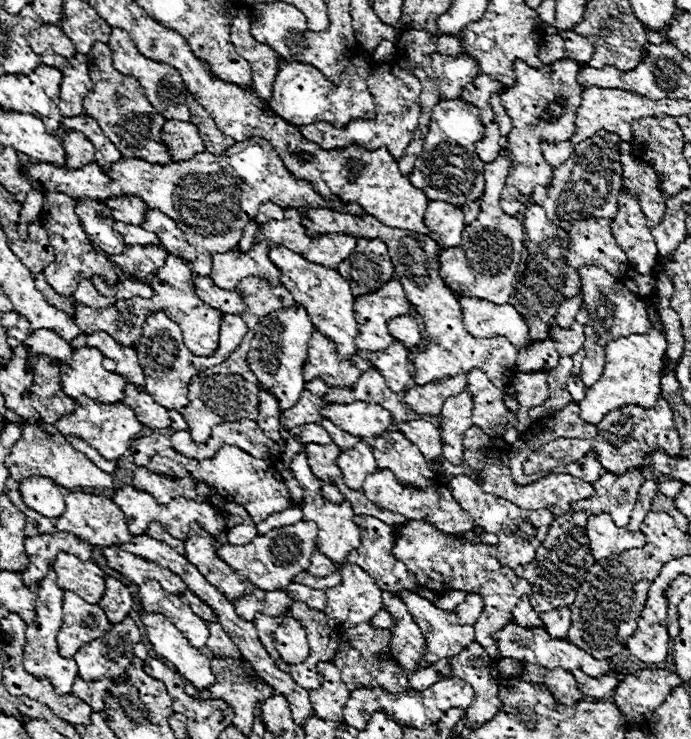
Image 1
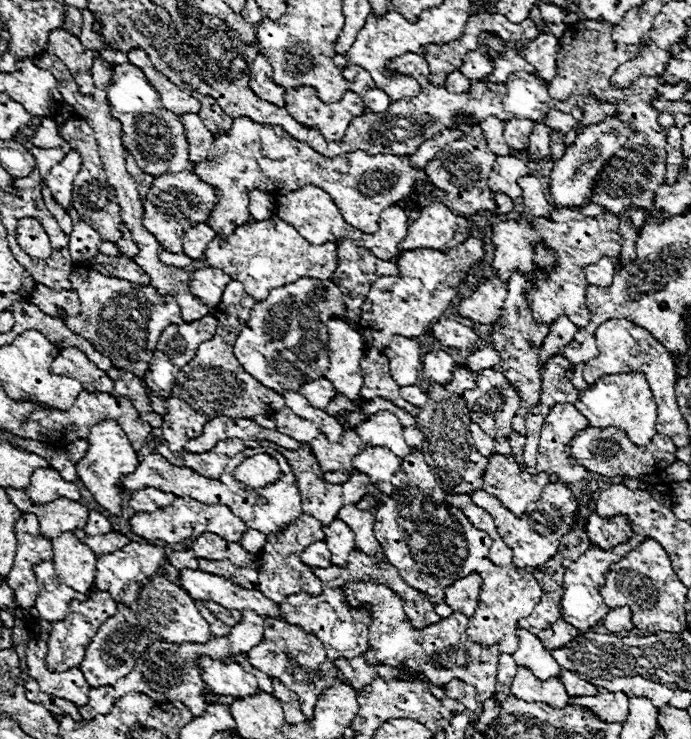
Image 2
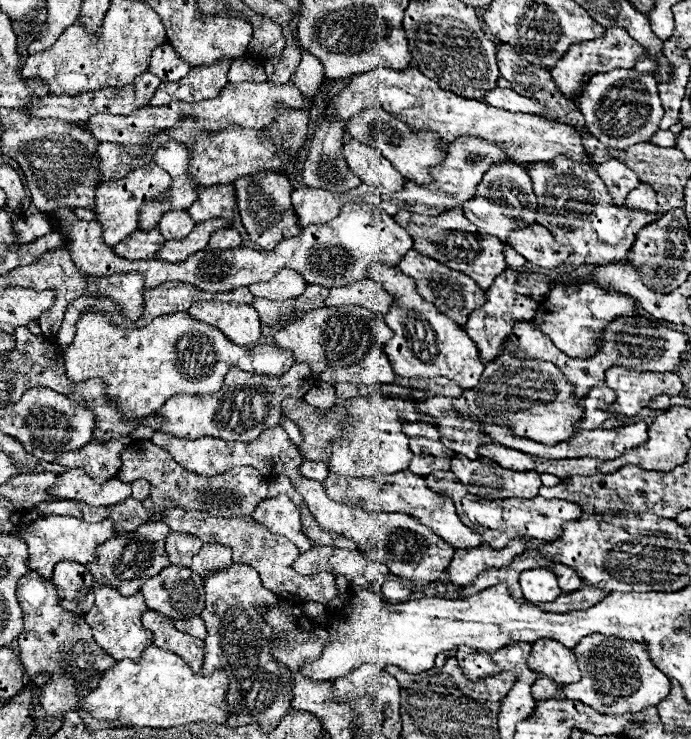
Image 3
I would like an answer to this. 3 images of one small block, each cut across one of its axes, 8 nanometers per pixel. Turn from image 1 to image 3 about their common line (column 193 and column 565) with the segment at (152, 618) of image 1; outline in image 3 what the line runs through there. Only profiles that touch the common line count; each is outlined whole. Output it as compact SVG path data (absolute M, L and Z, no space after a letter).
M540 638L540 642L532 644L528 666L540 676L554 680L558 686L580 680L580 668L572 648L566 648L552 638Z

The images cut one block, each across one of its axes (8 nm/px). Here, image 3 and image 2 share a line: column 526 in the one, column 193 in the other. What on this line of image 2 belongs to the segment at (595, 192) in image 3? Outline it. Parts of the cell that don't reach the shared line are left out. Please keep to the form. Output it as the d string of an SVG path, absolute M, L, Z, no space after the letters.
M246 116L236 118L232 128L214 140L208 162L200 162L200 166L194 166L192 172L216 190L218 202L206 220L216 234L232 234L238 226L250 220L250 190L262 190L272 198L280 198L306 184L328 190L336 206L340 206L342 218L356 230L372 234L378 230L378 214L384 208L408 198L418 180L428 180L424 170L410 168L408 156L368 156L366 152L356 150L328 158L312 150L306 142L294 140L288 132L280 130L280 126L258 124Z

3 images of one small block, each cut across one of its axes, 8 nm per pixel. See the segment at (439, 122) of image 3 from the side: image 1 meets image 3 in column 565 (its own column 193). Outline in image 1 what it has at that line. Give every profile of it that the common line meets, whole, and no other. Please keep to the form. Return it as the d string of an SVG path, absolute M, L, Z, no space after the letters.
M164 122L164 144L174 162L188 160L194 154L204 152L204 140L192 122Z

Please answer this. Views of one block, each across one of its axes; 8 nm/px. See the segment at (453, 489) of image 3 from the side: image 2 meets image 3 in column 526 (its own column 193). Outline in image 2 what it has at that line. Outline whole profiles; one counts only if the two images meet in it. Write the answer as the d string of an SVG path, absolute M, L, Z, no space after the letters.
M178 496L174 504L160 508L156 512L136 512L130 518L130 528L134 534L146 538L146 540L164 540L166 544L178 544L184 540L194 540L204 532L218 534L226 542L240 542L242 534L246 532L246 524L232 514L230 508L222 504L204 504L188 496Z

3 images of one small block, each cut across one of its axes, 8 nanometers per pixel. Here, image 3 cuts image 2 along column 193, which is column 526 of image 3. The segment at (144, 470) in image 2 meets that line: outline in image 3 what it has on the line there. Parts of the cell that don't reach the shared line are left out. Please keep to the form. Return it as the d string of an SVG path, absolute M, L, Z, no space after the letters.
M456 454L452 460L452 472L460 478L460 482L468 484L472 494L484 496L488 500L498 498L532 498L540 488L540 474L534 470L516 472L498 466L490 458L470 460L462 454Z

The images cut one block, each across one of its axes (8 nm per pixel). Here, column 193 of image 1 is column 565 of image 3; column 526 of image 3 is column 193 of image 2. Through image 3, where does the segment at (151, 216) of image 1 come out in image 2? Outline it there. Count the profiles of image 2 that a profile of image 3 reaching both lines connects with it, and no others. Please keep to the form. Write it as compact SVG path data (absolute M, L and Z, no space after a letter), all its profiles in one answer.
M196 224L192 226L190 230L184 232L182 236L182 248L184 248L184 254L190 256L192 260L200 260L208 242L216 238L216 232L208 226L208 224Z

